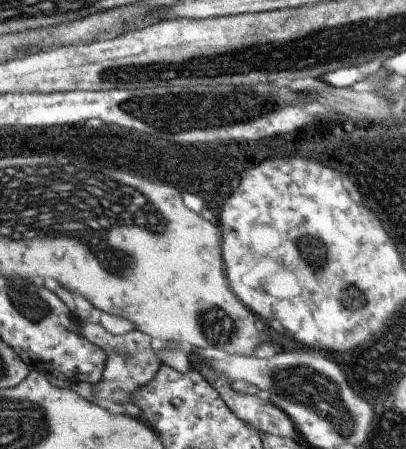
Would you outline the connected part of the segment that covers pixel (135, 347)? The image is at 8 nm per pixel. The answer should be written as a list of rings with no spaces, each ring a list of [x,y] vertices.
[[[82,322],[80,334],[89,343],[100,347],[107,355],[101,379],[96,384],[91,384],[91,395],[95,397],[95,403],[105,406],[107,410],[119,411],[123,403],[132,403],[132,394],[155,377],[161,362],[156,352],[149,344],[150,337],[135,329],[123,335],[113,335],[105,331],[101,324]]]

